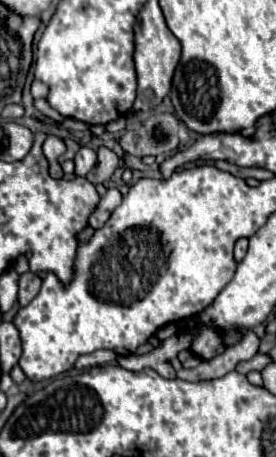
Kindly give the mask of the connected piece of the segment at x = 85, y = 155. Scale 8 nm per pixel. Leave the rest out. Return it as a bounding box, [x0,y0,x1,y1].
[75,148,97,176]

